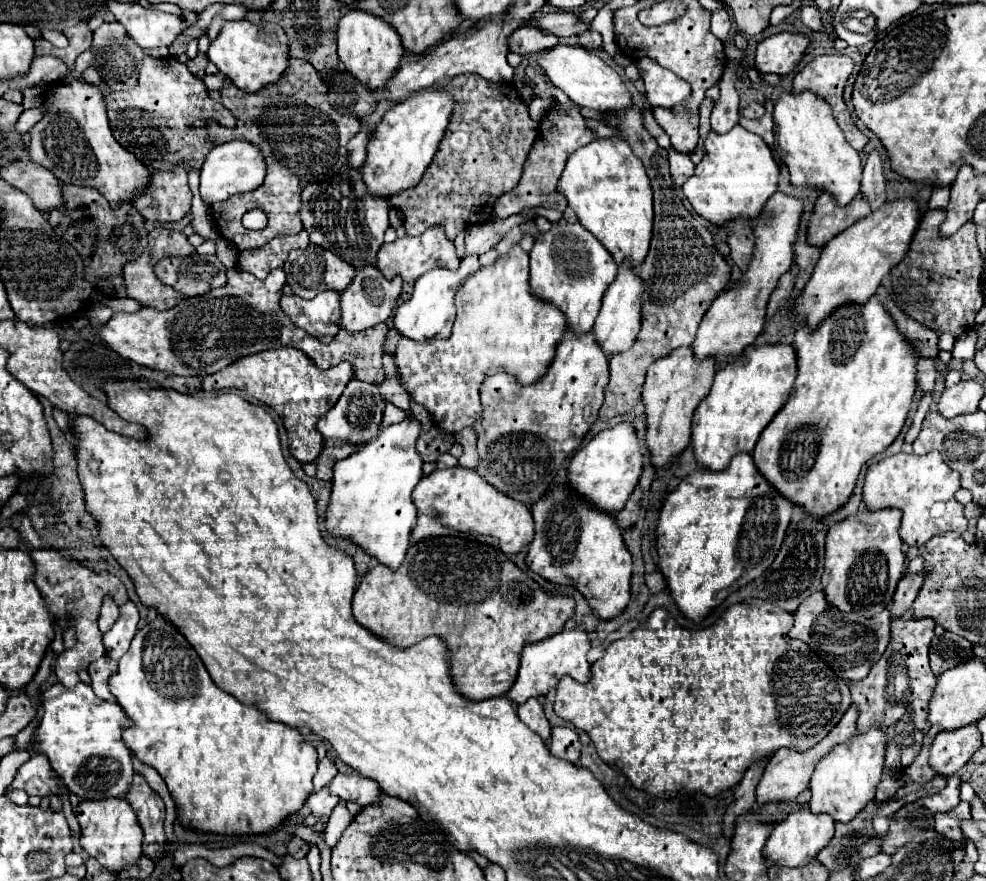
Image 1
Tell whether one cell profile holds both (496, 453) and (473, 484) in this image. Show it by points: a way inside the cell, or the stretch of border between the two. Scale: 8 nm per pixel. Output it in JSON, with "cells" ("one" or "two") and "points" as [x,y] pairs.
{"cells":"two","points":[[475,469],[480,474],[480,477],[483,477],[485,482],[490,483],[492,487],[531,508]]}

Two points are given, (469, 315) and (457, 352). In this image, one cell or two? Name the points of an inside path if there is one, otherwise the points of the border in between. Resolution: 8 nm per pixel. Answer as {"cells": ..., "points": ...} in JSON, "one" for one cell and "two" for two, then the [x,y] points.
{"cells":"one","points":[[460,334]]}

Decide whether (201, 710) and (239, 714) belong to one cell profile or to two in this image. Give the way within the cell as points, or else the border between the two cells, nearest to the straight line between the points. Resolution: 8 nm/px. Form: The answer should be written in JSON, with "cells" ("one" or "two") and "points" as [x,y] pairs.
{"cells":"one","points":[[218,713]]}

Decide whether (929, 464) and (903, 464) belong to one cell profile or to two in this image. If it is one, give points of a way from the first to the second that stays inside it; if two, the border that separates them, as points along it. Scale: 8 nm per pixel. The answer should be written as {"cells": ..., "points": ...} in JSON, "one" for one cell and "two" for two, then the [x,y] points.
{"cells":"one","points":[[913,467]]}

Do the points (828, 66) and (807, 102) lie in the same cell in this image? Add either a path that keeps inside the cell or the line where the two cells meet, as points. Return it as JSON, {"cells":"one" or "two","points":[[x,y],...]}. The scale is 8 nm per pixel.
{"cells":"two","points":[[791,91],[811,91],[814,95],[820,96],[820,99],[823,99],[832,108],[832,113],[847,140]]}

